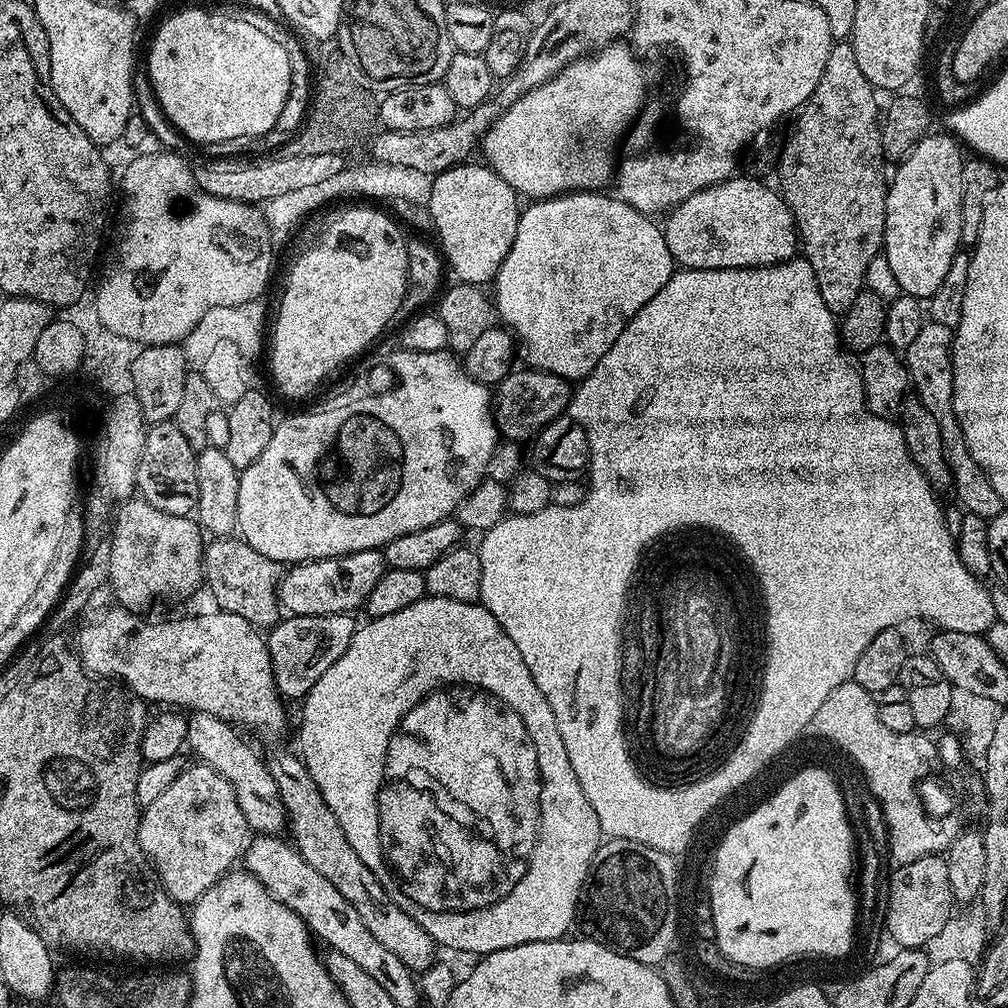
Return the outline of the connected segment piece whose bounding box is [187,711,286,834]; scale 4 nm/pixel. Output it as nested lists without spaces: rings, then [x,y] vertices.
[[[193,711],[187,717],[187,722],[187,747],[196,751],[195,759],[199,763],[208,764],[215,772],[222,774],[222,778],[226,778],[230,786],[234,786],[238,806],[242,806],[242,814],[246,814],[249,829],[256,834],[280,834],[280,831],[283,833],[286,828],[286,813],[265,757],[259,756],[239,736],[241,733],[233,725],[214,714]]]

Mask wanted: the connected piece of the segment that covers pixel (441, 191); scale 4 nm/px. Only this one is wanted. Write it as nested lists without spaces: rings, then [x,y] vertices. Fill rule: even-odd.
[[[465,162],[435,173],[427,206],[434,231],[440,235],[439,247],[447,267],[456,271],[455,279],[484,286],[495,281],[498,270],[514,246],[522,211],[521,197],[487,163]]]

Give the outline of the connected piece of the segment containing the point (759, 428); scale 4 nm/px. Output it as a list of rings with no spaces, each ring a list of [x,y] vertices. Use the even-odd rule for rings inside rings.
[[[803,258],[782,260],[778,264],[765,264],[754,268],[719,268],[718,270],[680,268],[673,271],[670,282],[666,286],[662,286],[662,290],[658,290],[658,294],[654,294],[654,298],[650,298],[650,302],[646,302],[646,306],[642,306],[642,310],[638,310],[638,314],[634,314],[634,318],[626,326],[626,330],[622,330],[622,334],[618,334],[618,342],[614,342],[614,346],[610,346],[610,350],[606,350],[606,354],[602,354],[602,362],[598,362],[598,366],[594,366],[591,374],[575,385],[567,415],[580,423],[588,439],[588,471],[582,503],[565,508],[549,506],[538,514],[526,514],[525,516],[508,514],[483,533],[481,540],[484,541],[478,544],[482,562],[482,590],[479,603],[483,604],[486,610],[490,610],[490,614],[494,614],[494,618],[498,618],[502,630],[506,630],[506,634],[510,634],[514,646],[518,646],[518,654],[522,654],[522,662],[526,662],[530,674],[534,674],[534,682],[538,682],[538,690],[542,690],[546,702],[550,702],[550,710],[554,710],[554,718],[558,718],[558,730],[562,733],[562,743],[566,746],[566,755],[570,757],[570,766],[574,766],[574,774],[578,774],[578,786],[582,786],[582,794],[586,794],[586,802],[590,802],[590,806],[594,806],[594,814],[598,814],[598,826],[605,837],[614,840],[642,842],[642,846],[650,846],[654,850],[684,848],[684,840],[688,840],[688,832],[692,832],[692,824],[696,824],[696,820],[700,820],[700,816],[704,816],[704,808],[708,808],[708,804],[716,804],[716,800],[720,800],[720,796],[724,796],[724,792],[728,792],[728,788],[736,788],[736,784],[740,784],[740,780],[744,780],[744,776],[752,776],[752,772],[756,772],[756,768],[760,768],[760,764],[764,764],[764,760],[768,760],[768,756],[772,756],[772,752],[776,752],[776,748],[784,748],[784,744],[788,744],[788,740],[792,740],[792,736],[796,736],[796,732],[800,732],[800,724],[804,724],[804,720],[808,720],[808,716],[812,716],[812,712],[818,712],[816,704],[821,704],[826,692],[824,670],[836,669],[838,659],[843,660],[845,665],[850,668],[857,665],[858,658],[862,658],[862,650],[866,650],[866,646],[870,646],[870,641],[877,634],[882,634],[882,630],[900,628],[903,620],[916,620],[919,616],[924,620],[929,620],[932,624],[937,624],[935,626],[937,629],[958,634],[974,634],[975,636],[984,636],[990,630],[990,626],[996,624],[998,619],[996,604],[992,601],[991,594],[984,589],[985,581],[970,570],[966,570],[966,566],[962,566],[962,558],[956,549],[953,529],[951,527],[948,529],[948,524],[944,521],[944,512],[940,509],[939,502],[936,501],[937,493],[928,485],[928,480],[922,474],[920,467],[910,458],[904,431],[900,429],[899,423],[886,418],[878,418],[878,414],[874,414],[868,409],[867,404],[864,403],[864,383],[857,365],[853,361],[851,364],[847,355],[849,356],[849,353],[842,347],[837,313],[830,311],[826,302],[822,302],[822,294],[818,291],[814,270]],[[668,524],[714,526],[714,530],[718,530],[722,535],[735,542],[740,555],[750,565],[764,598],[767,624],[766,659],[764,662],[764,686],[760,690],[760,701],[756,703],[756,712],[748,721],[748,727],[744,729],[736,747],[729,751],[724,763],[715,772],[701,780],[684,782],[679,786],[659,788],[650,786],[650,784],[640,784],[636,772],[632,772],[632,767],[628,764],[628,756],[624,756],[624,744],[620,744],[620,700],[616,696],[616,615],[620,612],[620,596],[624,593],[624,580],[628,580],[628,572],[632,569],[632,560],[636,560],[636,551],[640,548],[640,544],[644,544],[644,540],[648,540],[648,536],[656,536],[656,532],[660,532],[660,528],[668,528]]]

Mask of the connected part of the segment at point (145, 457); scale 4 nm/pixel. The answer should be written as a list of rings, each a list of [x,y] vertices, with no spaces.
[[[164,420],[161,424],[151,425],[146,434],[146,446],[142,446],[142,462],[138,462],[136,487],[142,499],[158,510],[166,510],[166,514],[192,516],[198,502],[198,481],[196,481],[194,471],[196,454],[190,442],[186,442],[182,430],[178,430],[178,426],[172,420]]]

